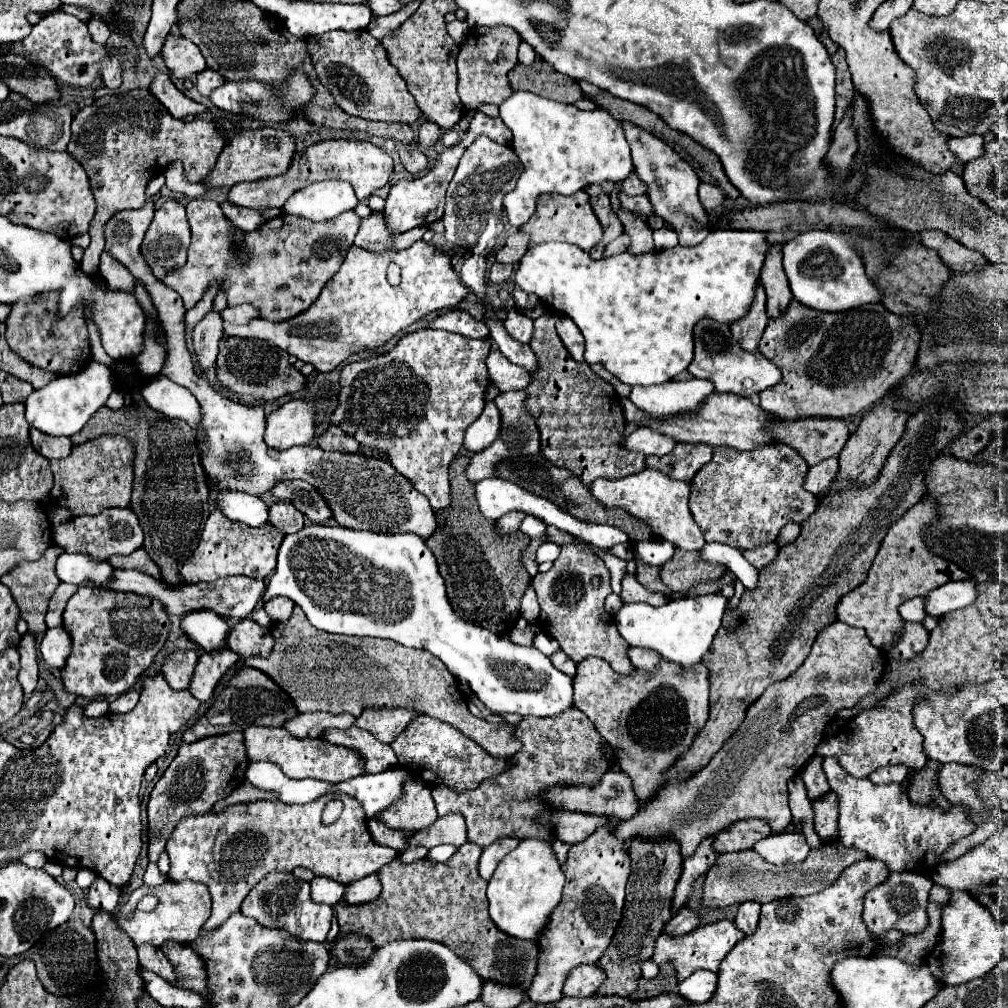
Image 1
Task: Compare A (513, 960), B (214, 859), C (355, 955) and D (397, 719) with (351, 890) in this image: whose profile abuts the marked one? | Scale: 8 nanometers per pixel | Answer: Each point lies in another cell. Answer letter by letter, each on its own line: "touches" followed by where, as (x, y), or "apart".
A: touches (371, 900)
B: touches (360, 878)
C: apart
D: apart

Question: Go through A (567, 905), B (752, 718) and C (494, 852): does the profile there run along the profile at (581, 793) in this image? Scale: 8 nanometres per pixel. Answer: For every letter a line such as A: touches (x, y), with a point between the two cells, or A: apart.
A: touches (615, 817)
B: touches (631, 816)
C: apart

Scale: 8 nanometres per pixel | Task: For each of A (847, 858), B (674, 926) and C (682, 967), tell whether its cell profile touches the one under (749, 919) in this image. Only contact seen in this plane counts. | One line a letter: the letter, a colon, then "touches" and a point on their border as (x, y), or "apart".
A: touches (751, 900)
B: apart
C: touches (739, 928)

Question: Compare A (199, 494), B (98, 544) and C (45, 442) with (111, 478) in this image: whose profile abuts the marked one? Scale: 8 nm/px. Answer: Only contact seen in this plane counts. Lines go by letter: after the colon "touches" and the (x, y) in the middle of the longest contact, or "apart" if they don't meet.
A: touches (133, 460)
B: touches (102, 511)
C: touches (65, 456)

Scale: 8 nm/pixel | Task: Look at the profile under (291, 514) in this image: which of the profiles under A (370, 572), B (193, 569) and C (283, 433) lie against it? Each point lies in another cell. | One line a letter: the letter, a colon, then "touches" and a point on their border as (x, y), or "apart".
A: touches (295, 532)
B: touches (276, 527)
C: apart

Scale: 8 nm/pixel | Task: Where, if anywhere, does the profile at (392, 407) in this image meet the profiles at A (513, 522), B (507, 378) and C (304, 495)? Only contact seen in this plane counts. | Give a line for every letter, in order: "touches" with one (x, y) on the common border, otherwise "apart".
A: apart
B: touches (487, 366)
C: apart

